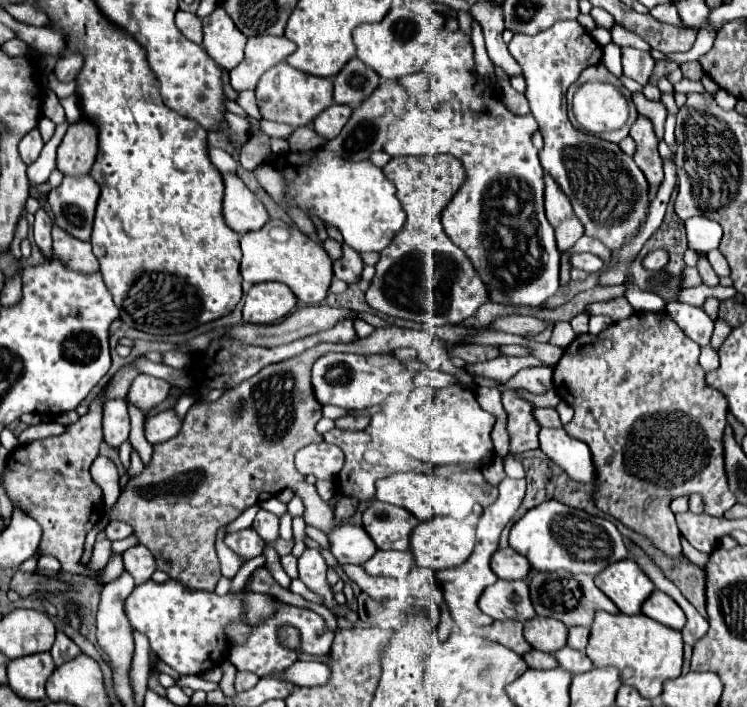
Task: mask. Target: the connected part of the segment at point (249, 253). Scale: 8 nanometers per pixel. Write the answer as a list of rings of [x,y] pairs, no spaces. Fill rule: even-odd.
[[[269,220],[261,230],[249,232],[241,238],[241,250],[243,250],[241,276],[247,284],[253,286],[259,282],[283,282],[305,304],[319,304],[325,300],[333,278],[333,260],[329,258],[329,254],[323,250],[321,244],[305,236],[295,226],[287,226],[281,220]],[[271,228],[285,228],[289,232],[289,238],[285,242],[273,240]]]

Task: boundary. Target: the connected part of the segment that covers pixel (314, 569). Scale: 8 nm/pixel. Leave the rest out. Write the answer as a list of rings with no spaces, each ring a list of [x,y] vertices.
[[[305,548],[303,554],[299,556],[299,578],[305,582],[305,586],[309,590],[313,590],[315,594],[323,596],[323,604],[327,608],[335,606],[331,588],[327,586],[327,564],[325,558],[321,556],[321,552],[317,548]]]

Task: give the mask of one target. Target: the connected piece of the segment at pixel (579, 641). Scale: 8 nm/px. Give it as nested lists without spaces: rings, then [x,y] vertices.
[[[575,626],[575,628],[571,628],[571,630],[569,630],[567,646],[569,646],[569,648],[575,648],[575,650],[585,650],[587,640],[589,640],[589,628]]]

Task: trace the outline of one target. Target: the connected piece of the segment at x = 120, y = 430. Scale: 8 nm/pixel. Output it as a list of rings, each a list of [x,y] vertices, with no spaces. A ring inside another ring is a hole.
[[[109,400],[103,412],[103,434],[105,442],[119,448],[129,438],[129,414],[125,400]]]

